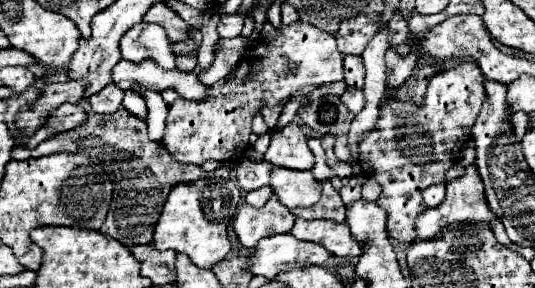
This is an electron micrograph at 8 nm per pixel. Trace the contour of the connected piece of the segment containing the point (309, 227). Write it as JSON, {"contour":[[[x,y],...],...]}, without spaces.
{"contour":[[[296,218],[296,224],[292,228],[292,234],[298,240],[310,240],[316,244],[326,246],[328,252],[340,258],[358,258],[364,252],[364,244],[354,240],[350,226],[344,222],[332,222],[332,220],[304,220]]]}

